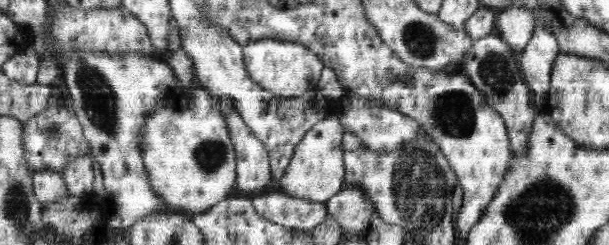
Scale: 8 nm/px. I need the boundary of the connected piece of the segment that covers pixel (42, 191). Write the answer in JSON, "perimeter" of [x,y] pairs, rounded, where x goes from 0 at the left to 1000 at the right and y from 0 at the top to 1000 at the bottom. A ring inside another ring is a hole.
{"perimeter":[[[66,694],[53,706],[54,776],[69,845],[100,824],[115,788],[110,776],[103,710],[89,694]]]}

